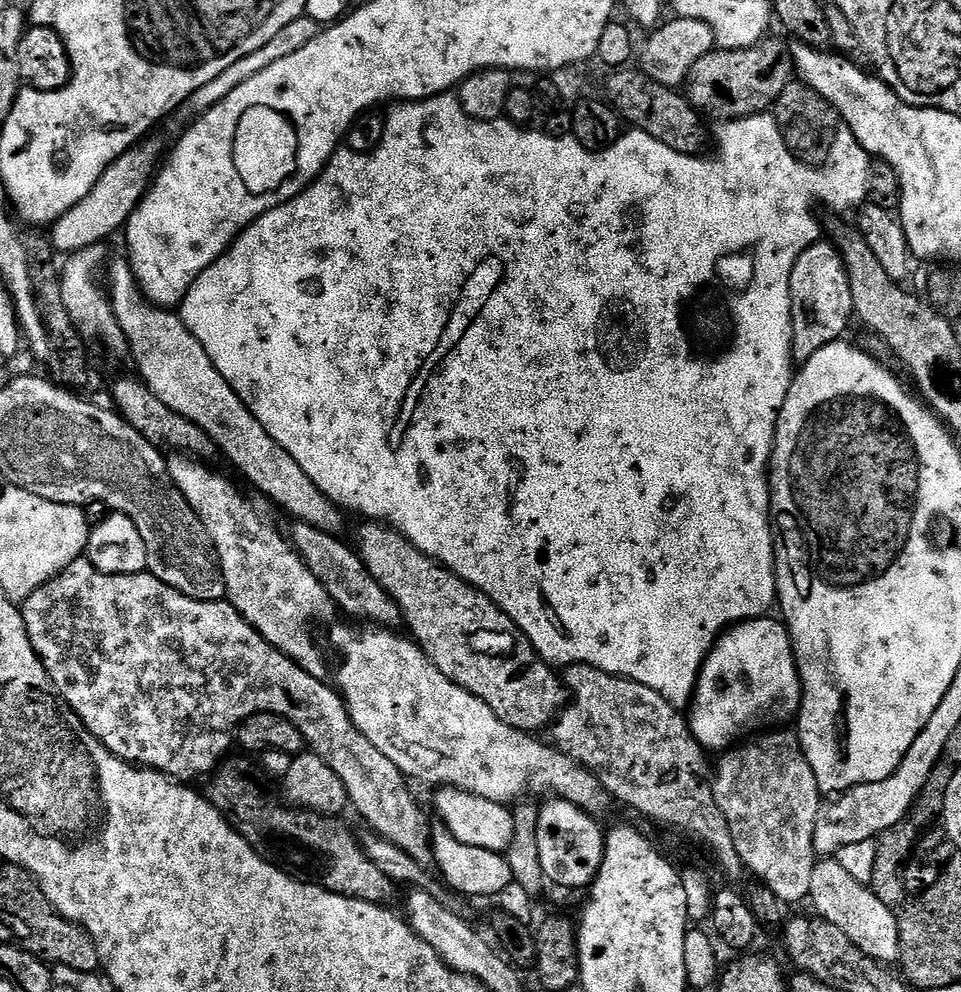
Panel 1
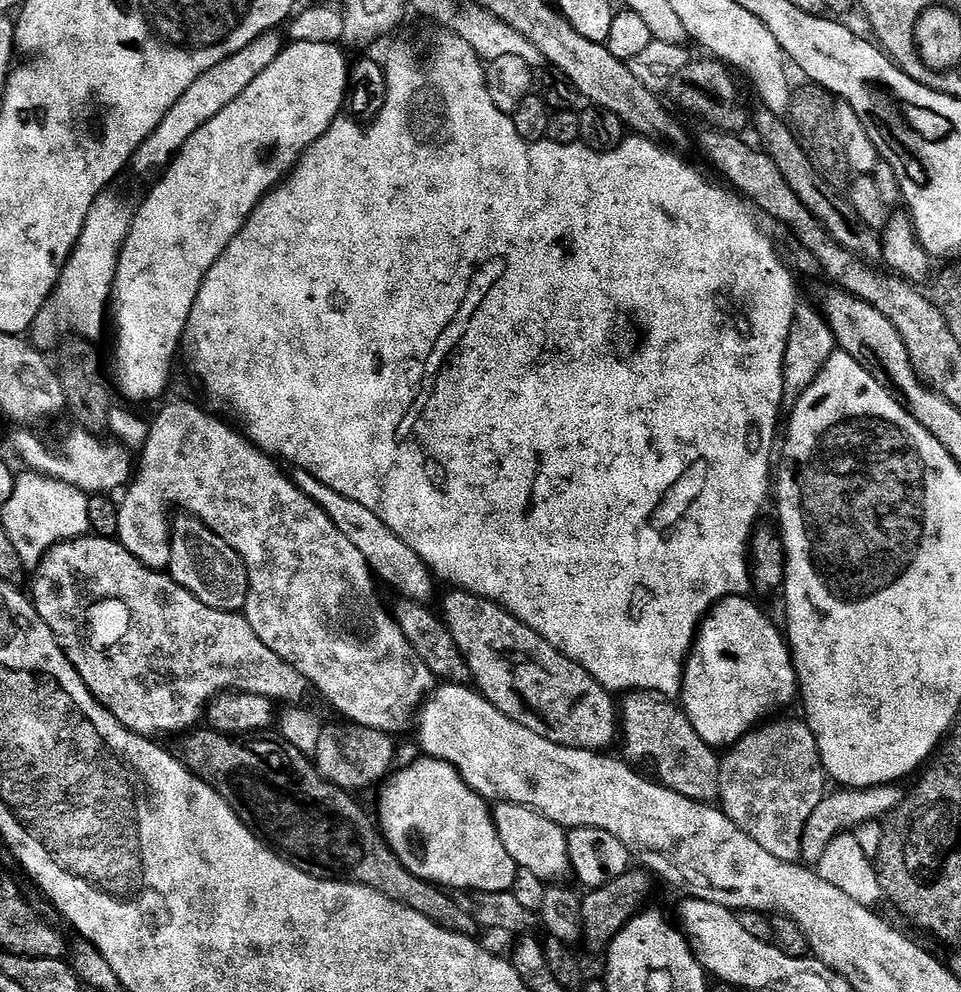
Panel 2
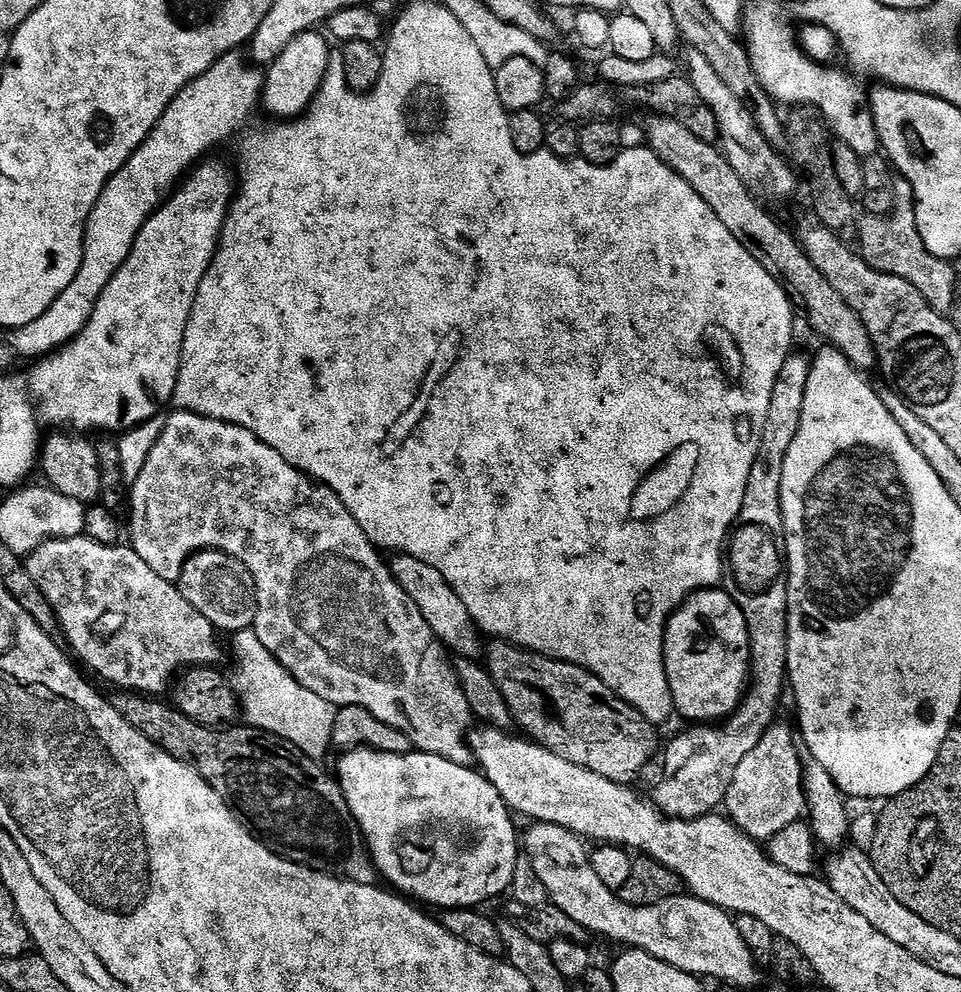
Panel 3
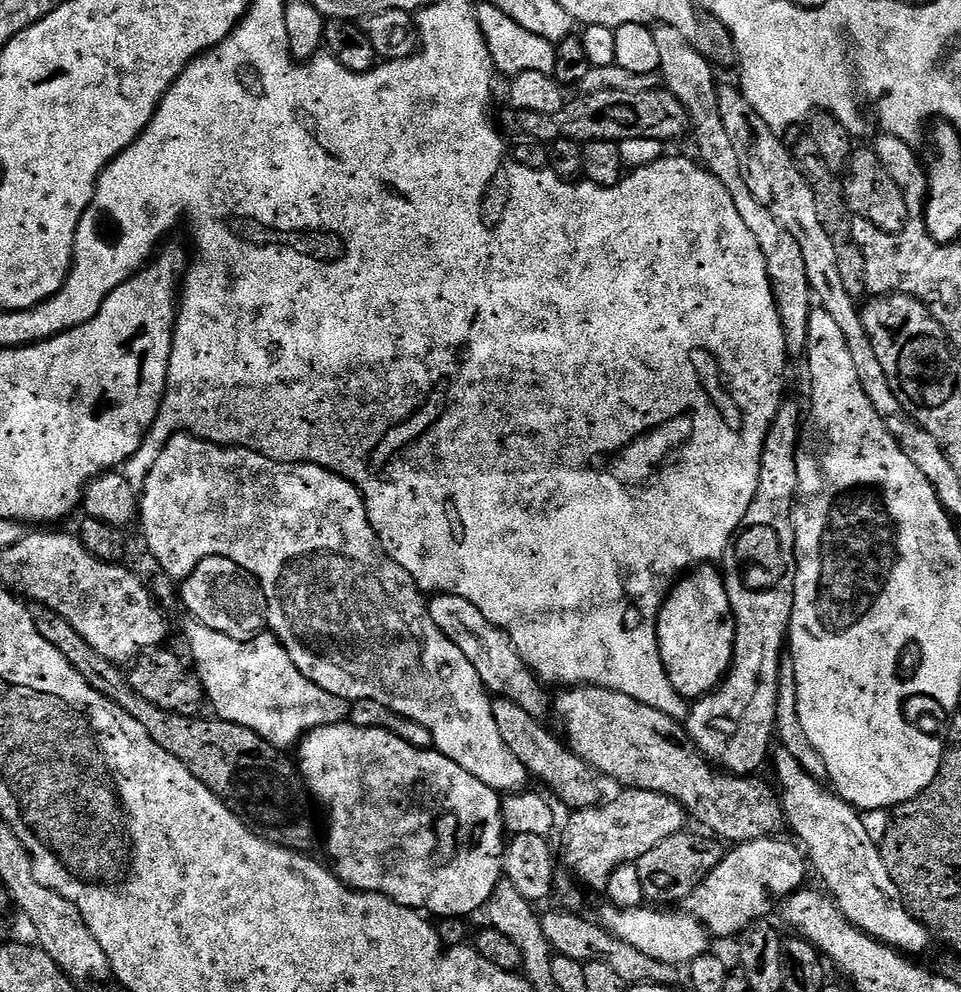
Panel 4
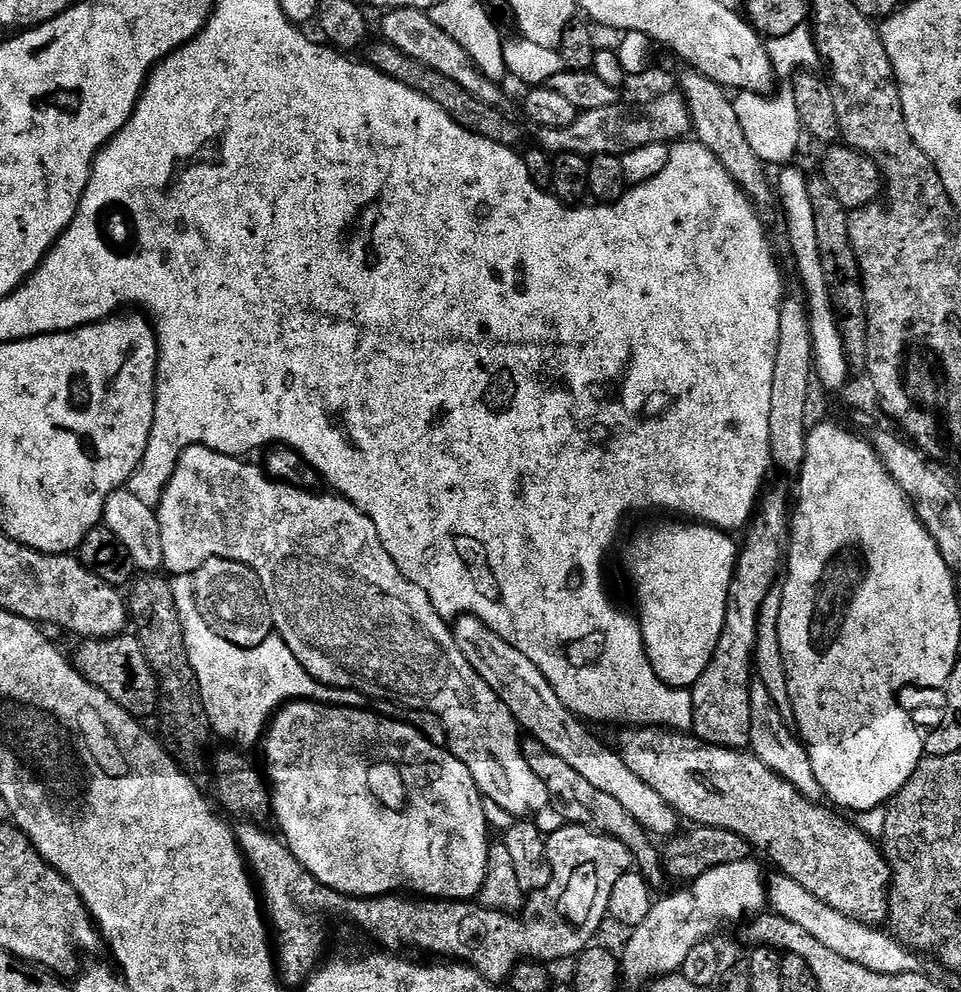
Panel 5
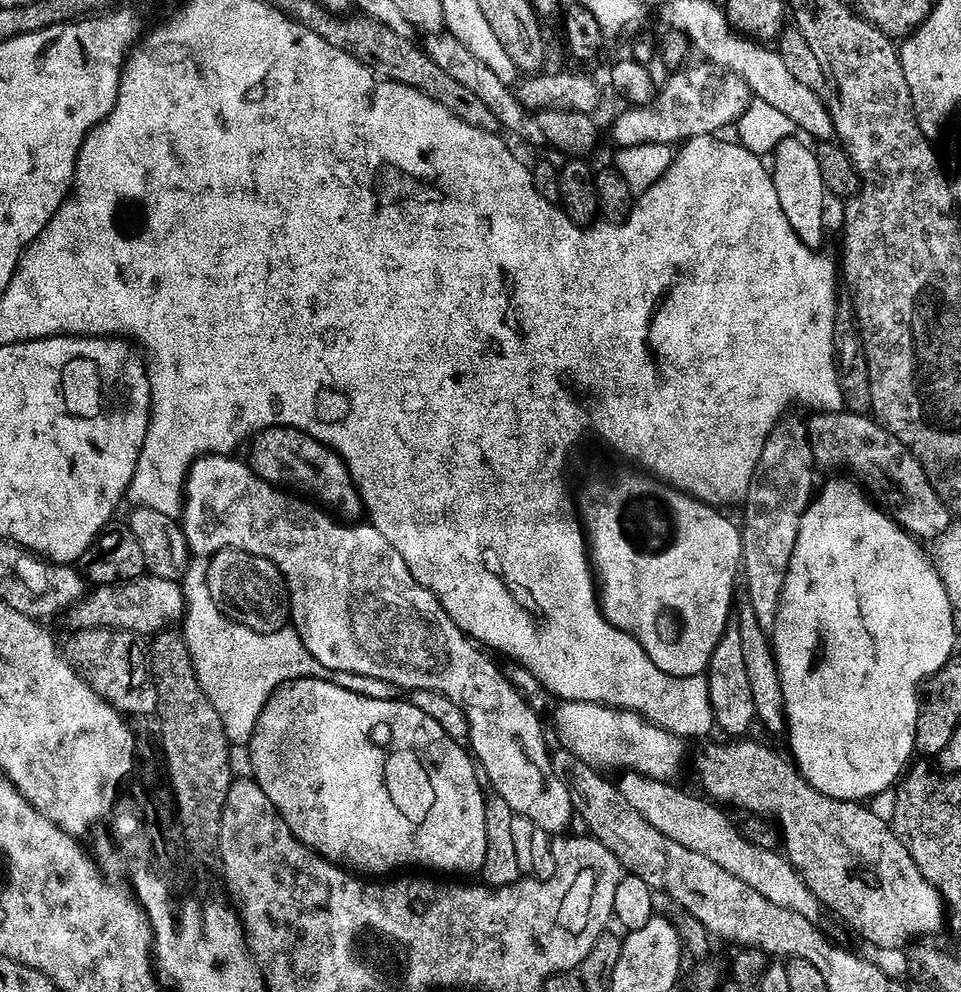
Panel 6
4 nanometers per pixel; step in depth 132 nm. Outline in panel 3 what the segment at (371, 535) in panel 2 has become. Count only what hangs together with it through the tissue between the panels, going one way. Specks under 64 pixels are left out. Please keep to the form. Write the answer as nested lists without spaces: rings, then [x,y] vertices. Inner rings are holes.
[[[396,554],[391,558],[393,559],[390,560],[392,577],[399,582],[402,590],[406,590],[406,594],[410,594],[414,606],[418,606],[418,610],[422,610],[422,618],[426,618],[426,626],[430,626],[430,630],[434,630],[436,639],[444,645],[449,653],[457,652],[455,654],[457,657],[479,657],[482,652],[482,646],[480,648],[481,633],[478,631],[472,615],[468,613],[466,606],[458,598],[458,594],[454,594],[454,590],[446,582],[446,578],[442,578],[442,574],[438,574],[438,570],[434,570],[434,566],[413,556]]]

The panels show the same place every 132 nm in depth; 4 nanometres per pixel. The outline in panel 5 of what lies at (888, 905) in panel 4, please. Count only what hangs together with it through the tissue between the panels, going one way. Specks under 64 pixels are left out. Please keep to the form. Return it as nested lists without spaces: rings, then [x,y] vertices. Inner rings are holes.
[[[759,682],[753,683],[750,690],[750,742],[748,748],[774,774],[780,775],[786,782],[794,786],[794,790],[800,791],[808,800],[819,801],[824,796],[822,786],[818,782],[817,776],[814,775],[814,766],[810,766],[808,752],[799,735],[783,722],[778,708],[774,704],[774,699],[766,690],[766,686]]]

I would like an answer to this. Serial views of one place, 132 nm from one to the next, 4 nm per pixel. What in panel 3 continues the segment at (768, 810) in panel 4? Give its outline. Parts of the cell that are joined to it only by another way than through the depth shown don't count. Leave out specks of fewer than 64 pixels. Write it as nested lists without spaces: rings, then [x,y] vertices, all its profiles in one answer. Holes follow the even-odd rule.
[[[493,641],[489,650],[484,654],[484,662],[488,672],[494,678],[496,685],[502,692],[507,706],[511,710],[513,721],[515,725],[519,726],[525,731],[523,732],[535,744],[540,744],[544,749],[550,750],[552,753],[557,754],[560,758],[565,758],[566,762],[573,762],[576,766],[582,766],[584,769],[593,770],[596,774],[601,774],[604,778],[611,781],[618,782],[619,784],[631,785],[632,781],[646,766],[646,756],[652,755],[658,746],[657,729],[655,725],[649,723],[647,719],[637,711],[636,708],[630,707],[625,703],[620,696],[614,694],[612,690],[600,678],[585,668],[579,667],[576,664],[566,663],[565,660],[556,660],[550,656],[543,656],[540,653],[531,652],[528,649],[517,648],[517,646],[510,644],[507,641]]]

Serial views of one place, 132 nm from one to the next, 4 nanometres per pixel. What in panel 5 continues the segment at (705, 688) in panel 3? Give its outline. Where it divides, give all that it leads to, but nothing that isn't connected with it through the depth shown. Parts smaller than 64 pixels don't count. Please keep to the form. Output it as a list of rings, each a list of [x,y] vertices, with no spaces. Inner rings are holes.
[[[680,522],[684,524],[660,524],[651,532],[650,529],[644,528],[641,532],[636,532],[632,536],[632,541],[628,544],[628,572],[632,575],[632,584],[636,587],[636,604],[640,607],[638,619],[644,645],[648,651],[650,662],[654,666],[654,674],[662,683],[670,685],[672,688],[691,689],[693,684],[702,678],[706,666],[710,666],[710,658],[718,646],[718,638],[722,638],[722,626],[726,622],[726,598],[730,590],[732,575],[736,569],[736,557],[738,555],[737,541],[732,541],[727,531],[719,528],[713,528],[711,524],[702,524],[699,522]]]

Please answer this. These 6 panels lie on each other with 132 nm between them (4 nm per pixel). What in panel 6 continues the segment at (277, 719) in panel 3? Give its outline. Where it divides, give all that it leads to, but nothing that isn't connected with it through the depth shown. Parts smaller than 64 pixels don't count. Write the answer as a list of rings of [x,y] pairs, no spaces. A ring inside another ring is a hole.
[[[192,563],[196,564],[186,568],[182,579],[186,605],[182,637],[188,645],[197,682],[205,698],[218,712],[229,745],[251,745],[252,734],[266,702],[277,688],[289,684],[291,680],[329,680],[334,682],[334,686],[342,686],[342,690],[350,690],[350,694],[362,694],[362,698],[397,699],[398,689],[390,682],[335,672],[322,666],[322,662],[318,662],[306,650],[299,634],[291,626],[274,634],[258,634],[238,622],[227,620],[208,593],[207,563]]]

